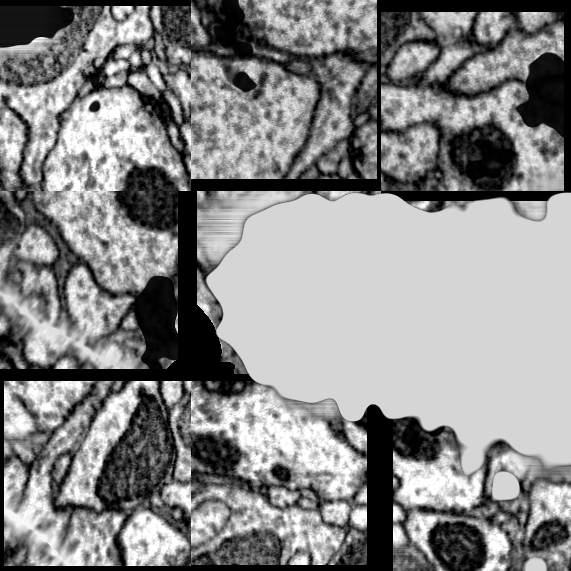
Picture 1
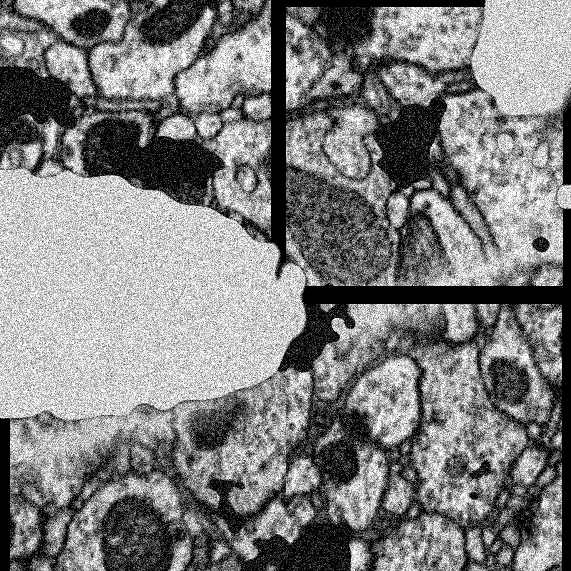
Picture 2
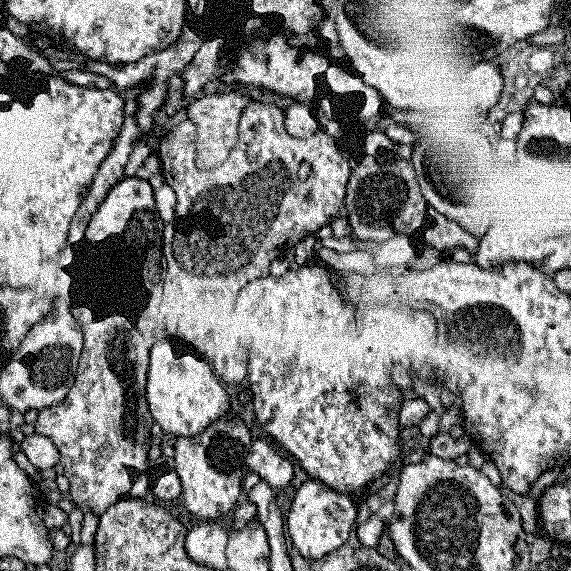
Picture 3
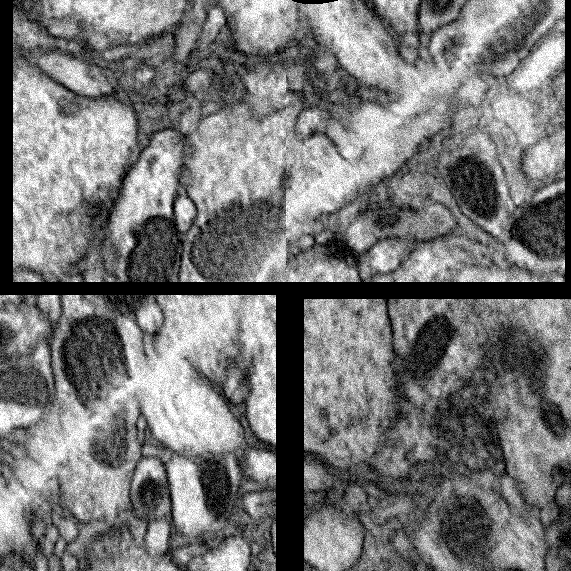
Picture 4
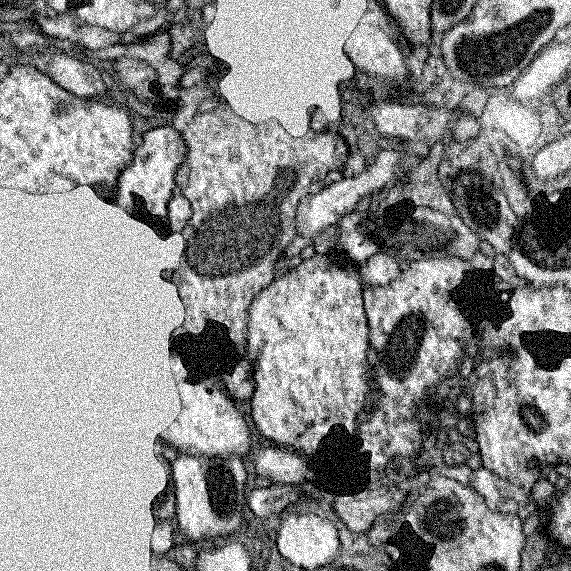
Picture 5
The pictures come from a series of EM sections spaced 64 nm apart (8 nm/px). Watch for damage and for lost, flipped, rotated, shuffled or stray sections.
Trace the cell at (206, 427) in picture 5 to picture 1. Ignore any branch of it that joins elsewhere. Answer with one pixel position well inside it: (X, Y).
(152, 551)

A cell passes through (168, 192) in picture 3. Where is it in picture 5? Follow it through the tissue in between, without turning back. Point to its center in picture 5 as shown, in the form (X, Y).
(180, 211)

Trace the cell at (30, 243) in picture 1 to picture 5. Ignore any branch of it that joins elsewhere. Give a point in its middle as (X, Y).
(281, 466)

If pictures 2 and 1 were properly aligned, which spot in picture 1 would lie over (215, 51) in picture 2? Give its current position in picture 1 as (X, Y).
(330, 439)

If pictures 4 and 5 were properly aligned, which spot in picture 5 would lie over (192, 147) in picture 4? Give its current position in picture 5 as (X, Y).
(186, 146)

